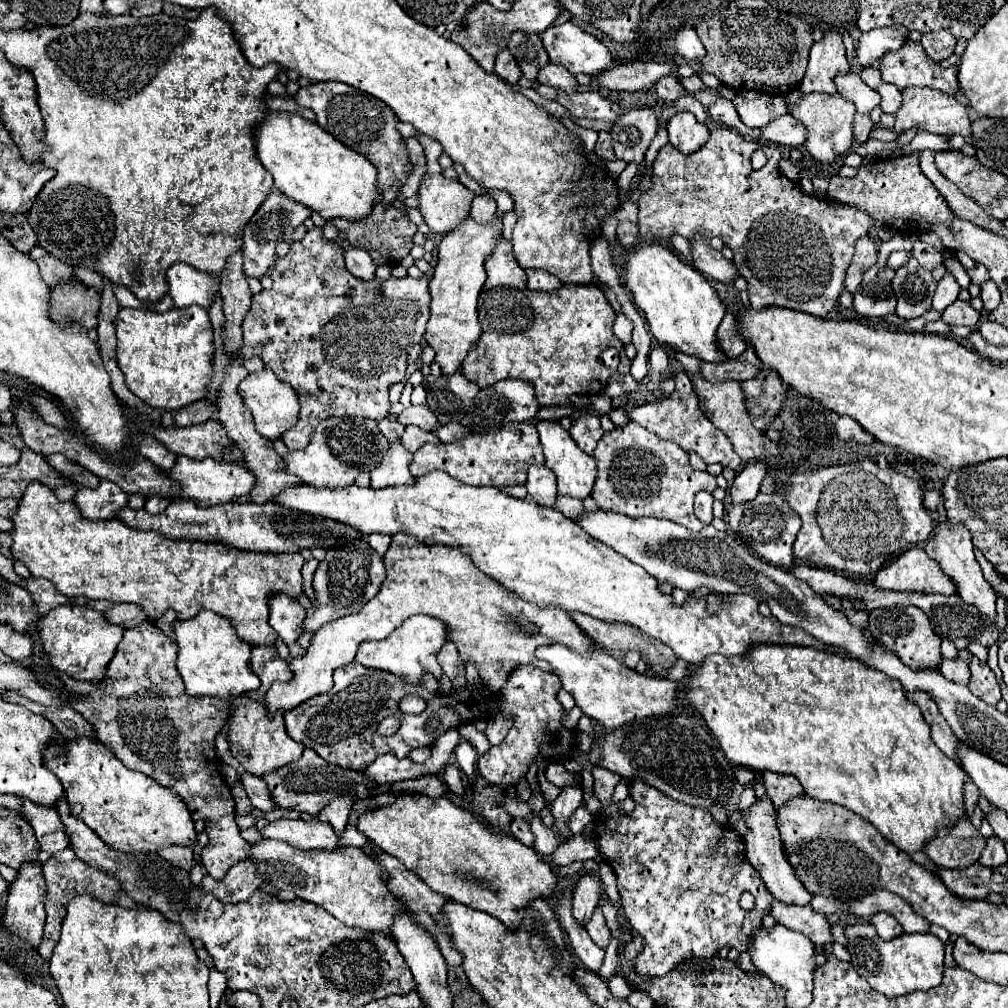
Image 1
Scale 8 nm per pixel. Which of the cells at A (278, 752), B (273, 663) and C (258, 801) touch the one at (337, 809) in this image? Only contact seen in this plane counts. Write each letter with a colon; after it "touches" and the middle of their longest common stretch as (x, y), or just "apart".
A: apart
B: apart
C: apart

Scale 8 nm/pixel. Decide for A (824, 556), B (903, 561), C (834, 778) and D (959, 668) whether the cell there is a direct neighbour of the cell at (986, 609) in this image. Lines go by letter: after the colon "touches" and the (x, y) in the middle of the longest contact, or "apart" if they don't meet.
A: touches (930, 534)
B: touches (940, 568)
C: apart
D: apart

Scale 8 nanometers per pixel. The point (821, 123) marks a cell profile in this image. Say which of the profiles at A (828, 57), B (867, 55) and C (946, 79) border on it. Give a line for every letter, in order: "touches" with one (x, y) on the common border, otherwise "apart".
A: touches (815, 92)
B: apart
C: apart

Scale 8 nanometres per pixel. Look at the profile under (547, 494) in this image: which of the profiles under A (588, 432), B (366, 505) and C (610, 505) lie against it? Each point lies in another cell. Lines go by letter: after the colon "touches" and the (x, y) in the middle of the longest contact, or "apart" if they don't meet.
A: apart
B: touches (538, 503)
C: apart

